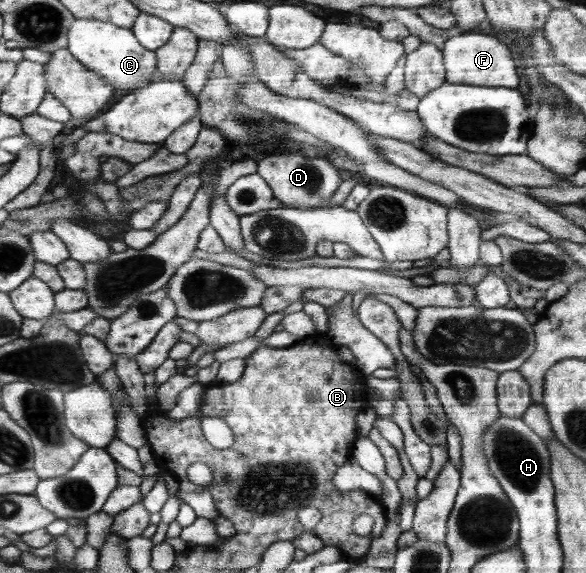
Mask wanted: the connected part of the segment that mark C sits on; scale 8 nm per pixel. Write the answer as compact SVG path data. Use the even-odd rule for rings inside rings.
M74 18L67 39L67 48L75 59L85 64L91 71L98 72L113 87L131 91L150 85L151 73L155 71L155 65L157 65L156 51L143 47L131 30L96 19Z

